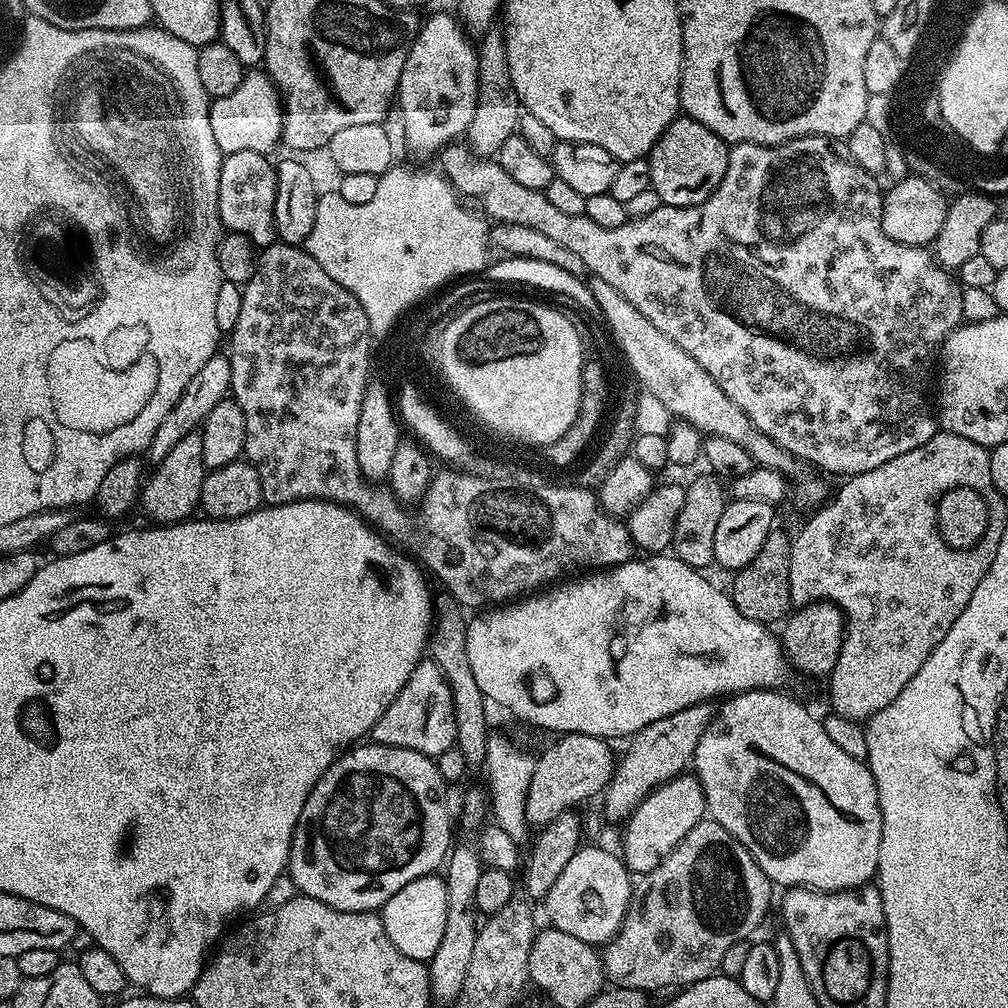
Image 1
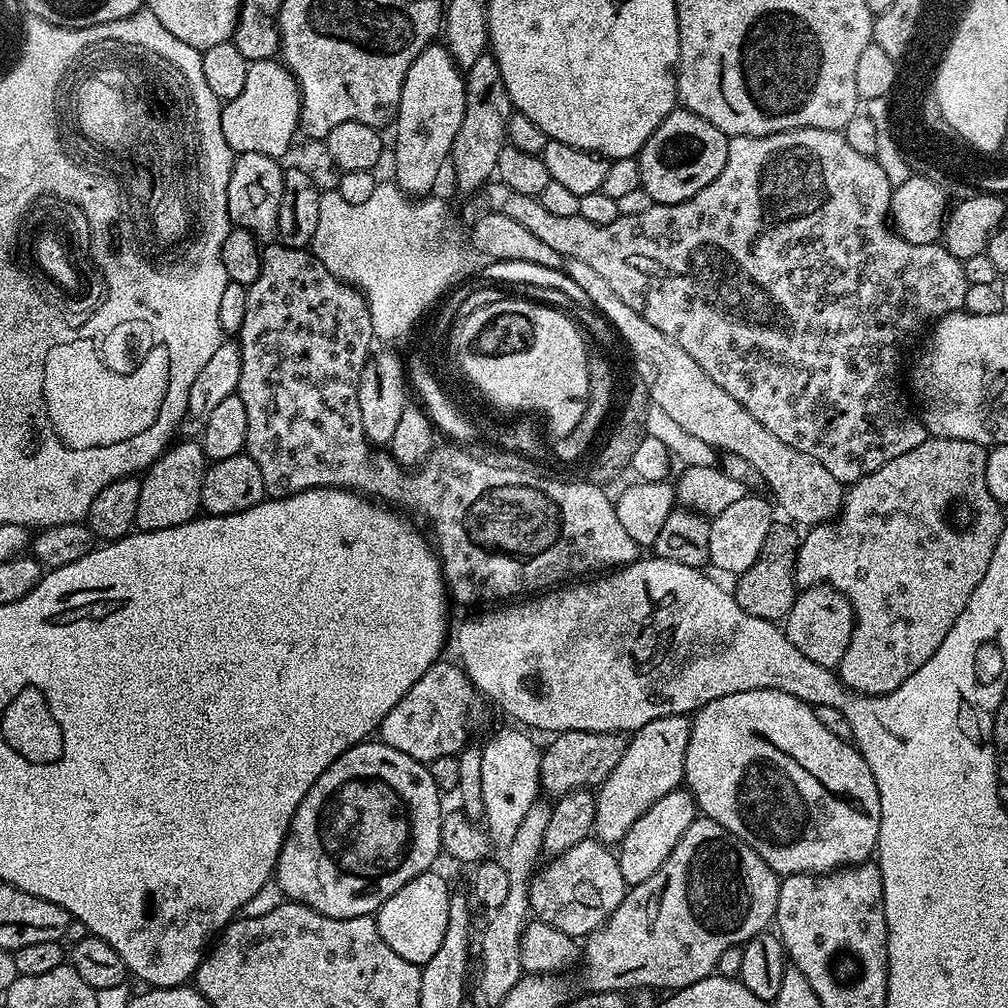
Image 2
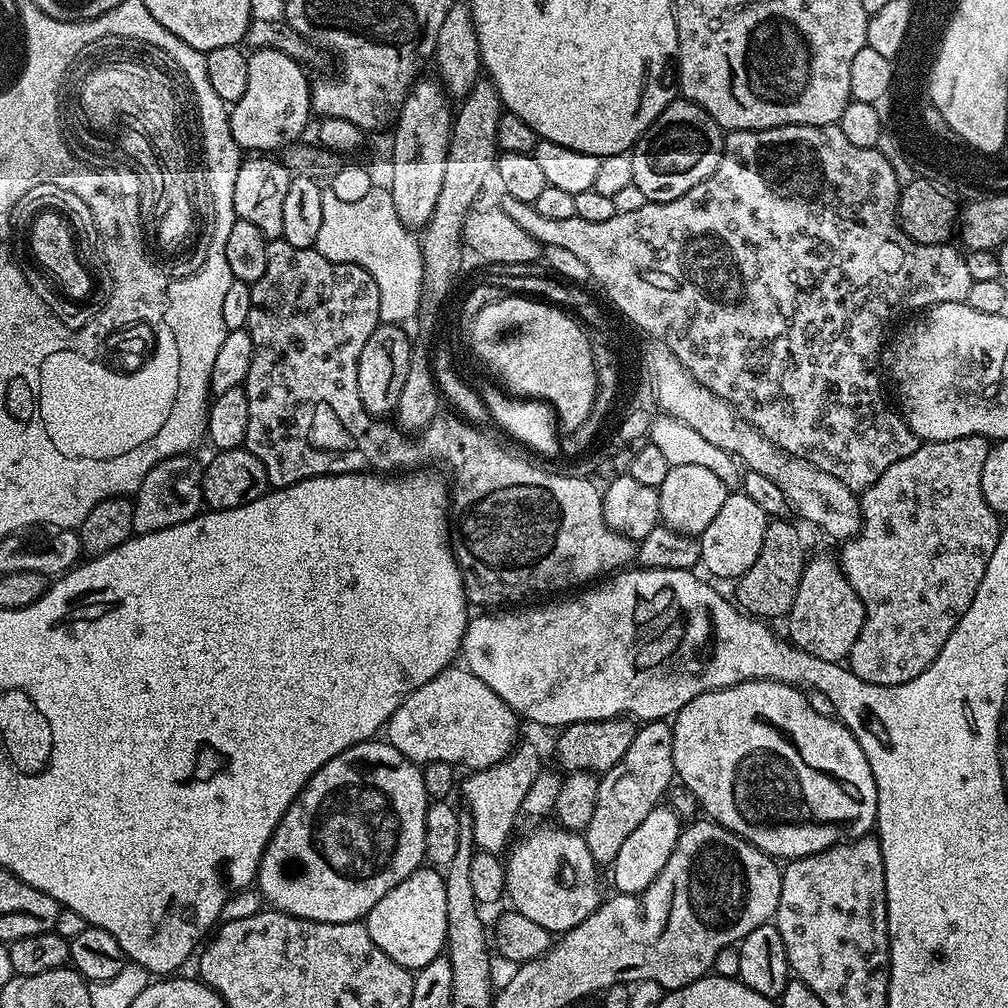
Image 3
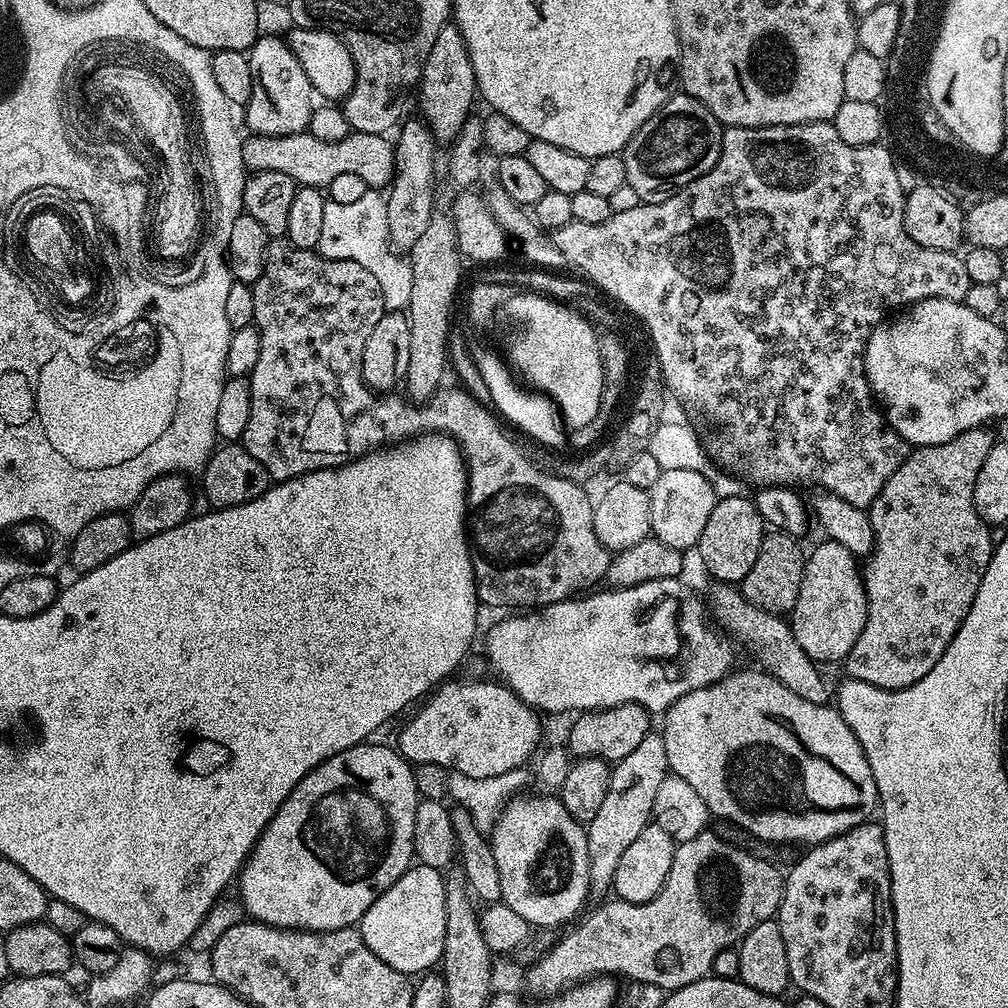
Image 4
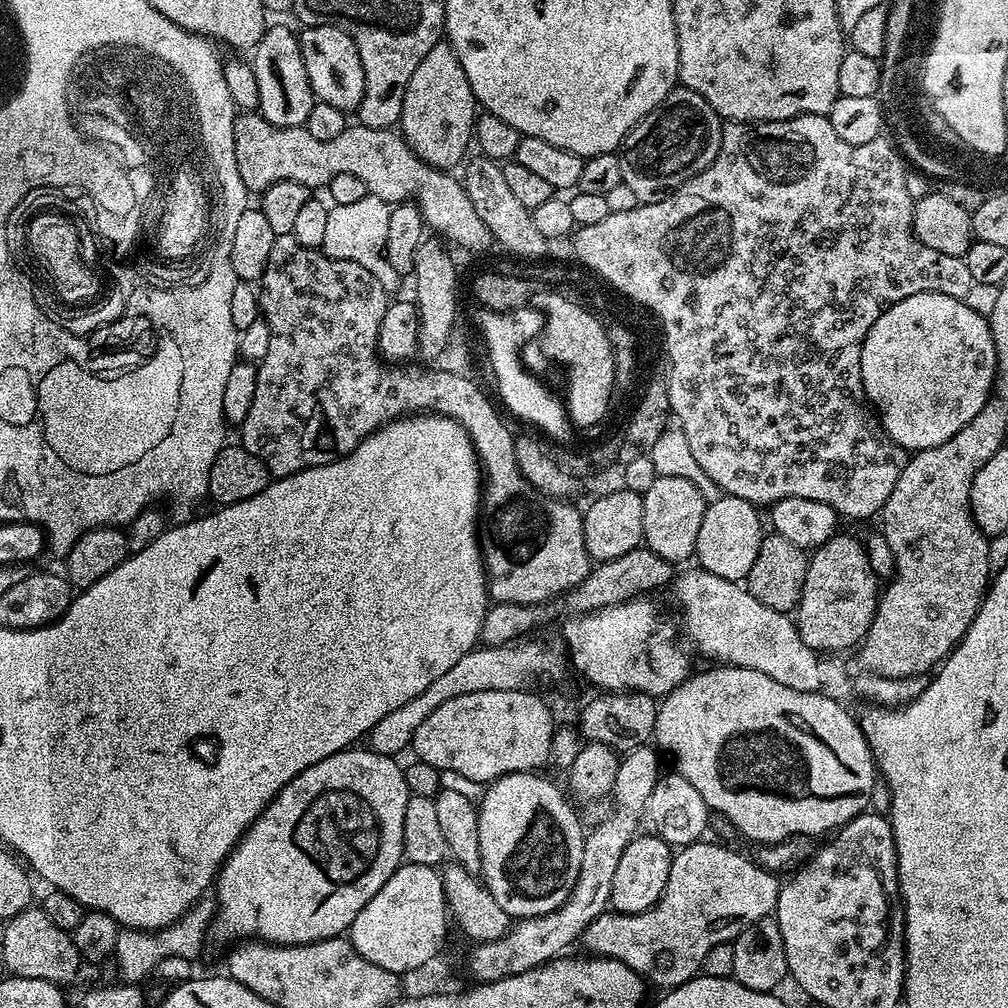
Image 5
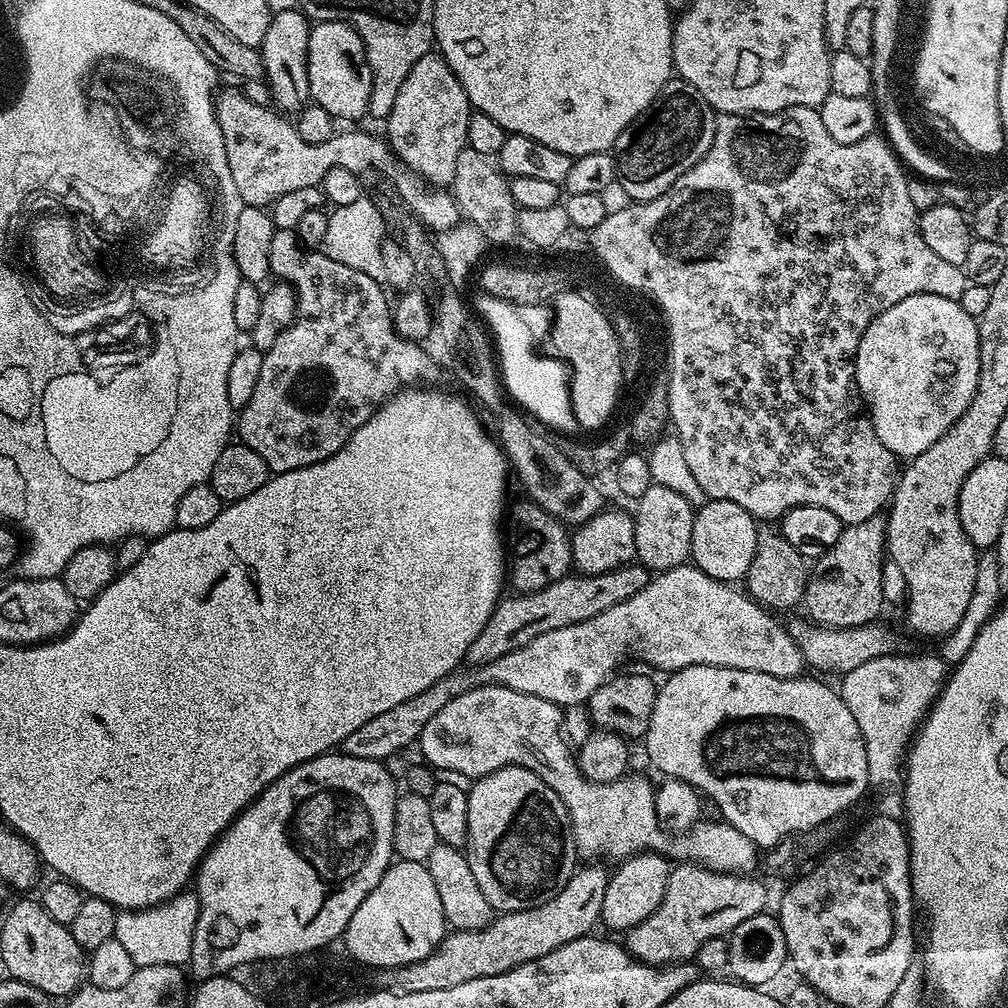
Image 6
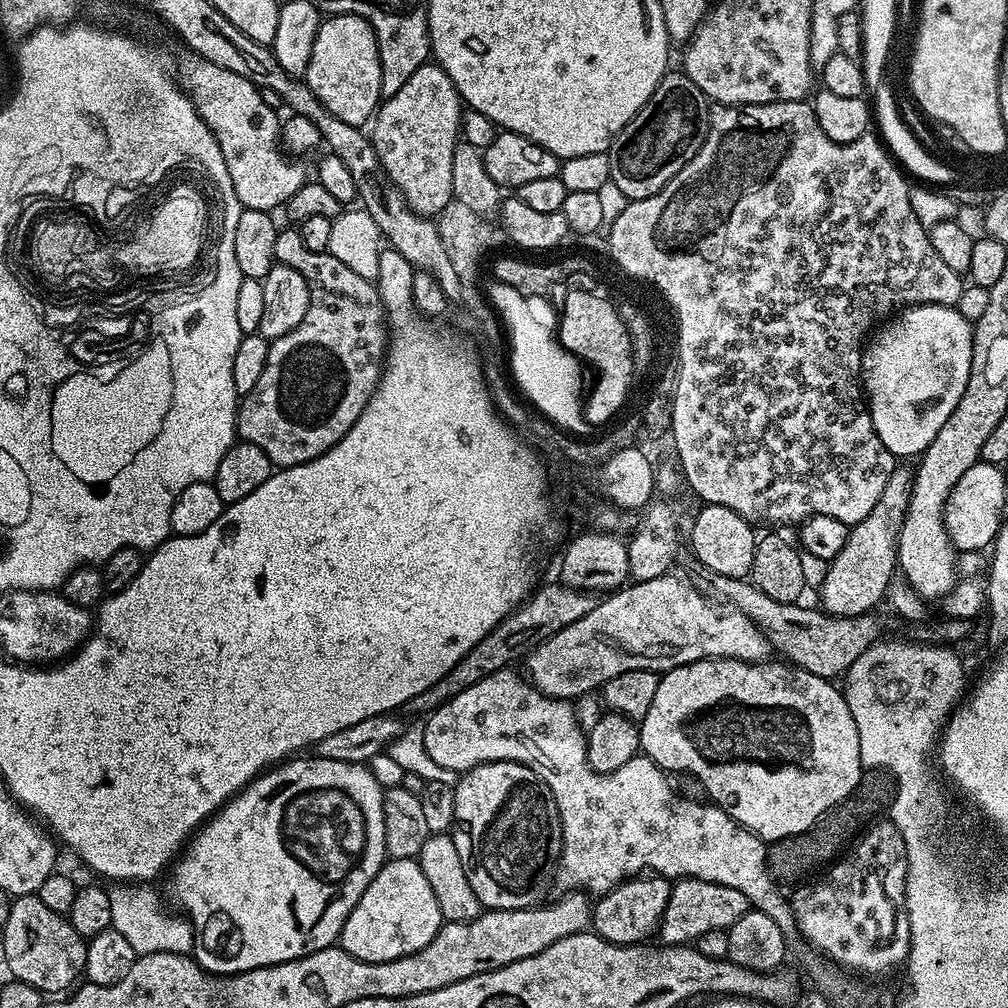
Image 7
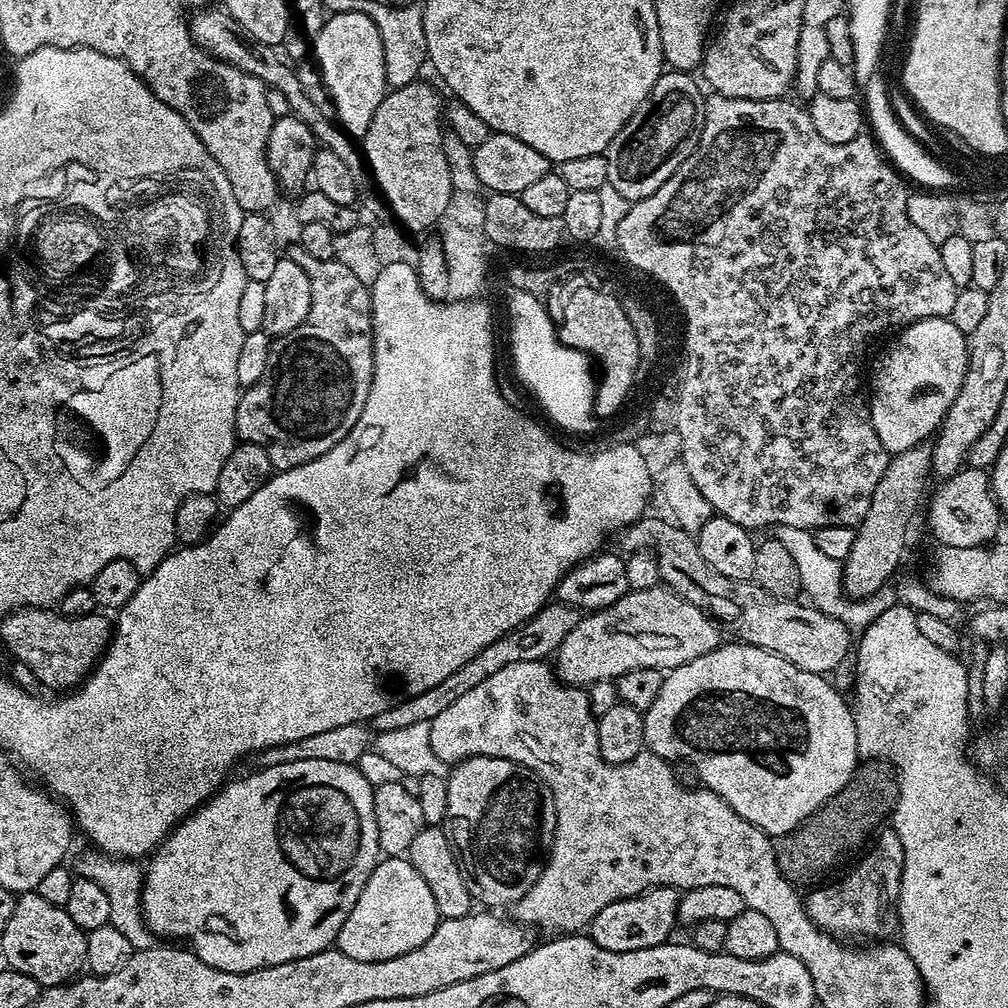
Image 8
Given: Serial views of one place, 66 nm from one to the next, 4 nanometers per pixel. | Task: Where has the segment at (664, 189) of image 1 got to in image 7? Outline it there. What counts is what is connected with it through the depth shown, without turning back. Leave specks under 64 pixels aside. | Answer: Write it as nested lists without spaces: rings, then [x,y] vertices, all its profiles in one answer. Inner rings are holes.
[[[672,70],[661,78],[654,94],[650,94],[646,106],[642,106],[642,110],[638,110],[638,114],[634,114],[634,118],[630,118],[626,126],[622,126],[620,133],[612,139],[612,147],[607,151],[612,180],[618,190],[628,196],[629,201],[658,194],[658,190],[662,190],[662,186],[666,186],[666,182],[670,182],[670,178],[674,178],[674,174],[678,174],[678,170],[682,170],[682,166],[686,166],[686,162],[690,162],[690,158],[698,154],[708,133],[709,107],[710,101],[704,91],[694,86],[694,82],[690,82],[690,78],[683,71]]]

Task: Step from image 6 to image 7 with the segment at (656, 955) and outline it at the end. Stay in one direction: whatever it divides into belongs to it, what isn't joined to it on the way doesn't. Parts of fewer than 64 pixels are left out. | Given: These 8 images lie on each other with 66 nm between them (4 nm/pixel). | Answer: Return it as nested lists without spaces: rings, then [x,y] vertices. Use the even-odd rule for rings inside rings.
[[[677,880],[673,883],[670,902],[660,919],[658,940],[664,946],[676,946],[681,942],[694,942],[710,930],[727,930],[731,928],[742,914],[750,911],[746,894],[730,886],[701,880]]]

